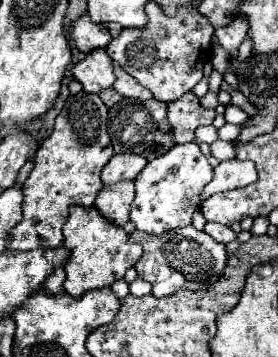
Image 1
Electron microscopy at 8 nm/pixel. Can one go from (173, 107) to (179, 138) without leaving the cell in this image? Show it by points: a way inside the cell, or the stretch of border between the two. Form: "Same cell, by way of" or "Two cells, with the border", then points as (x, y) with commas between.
Same cell, by way of (178, 123)

